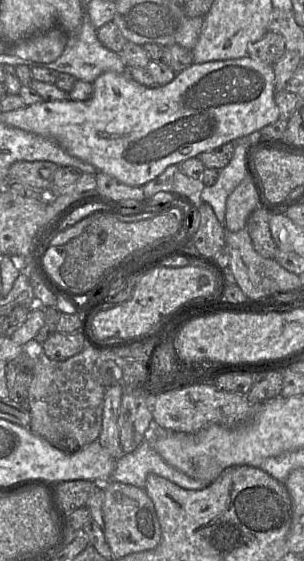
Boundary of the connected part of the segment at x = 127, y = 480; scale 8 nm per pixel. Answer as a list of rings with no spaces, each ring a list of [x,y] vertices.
[[[143,441],[133,452],[125,453],[116,460],[110,480],[145,488],[149,474],[164,477],[188,490],[203,489],[212,483],[195,480],[172,467],[147,441]]]

